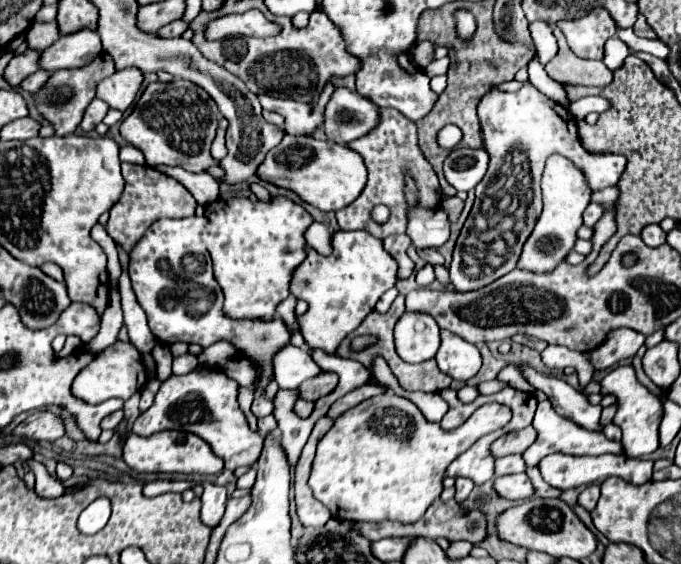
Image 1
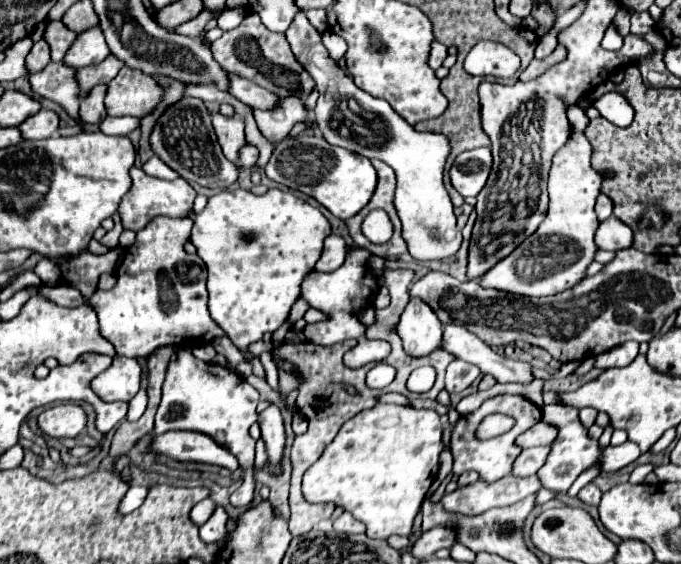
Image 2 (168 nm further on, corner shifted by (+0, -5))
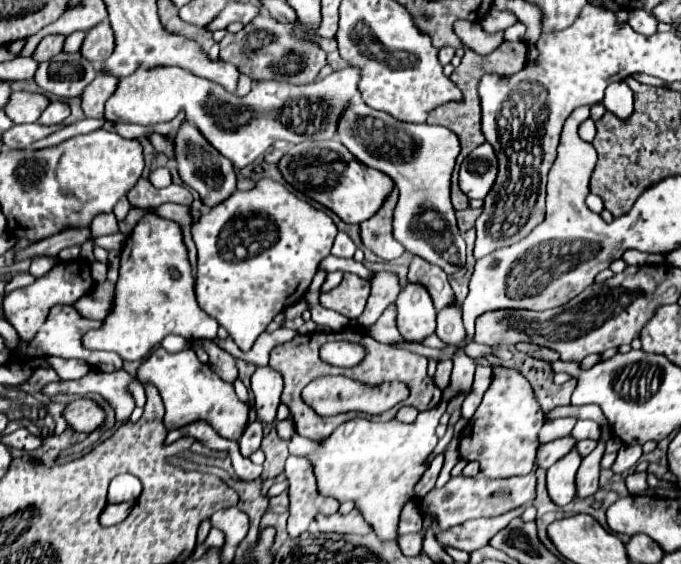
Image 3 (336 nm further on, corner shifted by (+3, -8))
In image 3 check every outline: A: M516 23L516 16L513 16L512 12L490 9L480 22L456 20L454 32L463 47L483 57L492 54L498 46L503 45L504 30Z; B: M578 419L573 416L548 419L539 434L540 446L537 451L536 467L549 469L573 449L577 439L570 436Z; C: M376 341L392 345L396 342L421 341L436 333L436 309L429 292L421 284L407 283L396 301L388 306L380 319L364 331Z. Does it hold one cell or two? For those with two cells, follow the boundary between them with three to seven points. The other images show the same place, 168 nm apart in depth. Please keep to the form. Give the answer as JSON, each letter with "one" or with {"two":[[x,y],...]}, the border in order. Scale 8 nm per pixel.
{"A":{"two":[[479,22],[481,27],[488,33],[503,31]]},"B":{"two":[[569,435],[557,437],[540,444]]},"C":{"two":[[394,302],[396,328],[400,335],[408,341]]}}

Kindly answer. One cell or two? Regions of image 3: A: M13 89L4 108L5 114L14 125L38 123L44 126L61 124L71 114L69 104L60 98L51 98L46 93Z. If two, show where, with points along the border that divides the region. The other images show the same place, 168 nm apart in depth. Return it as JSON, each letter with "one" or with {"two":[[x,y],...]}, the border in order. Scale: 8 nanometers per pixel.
{"A":{"two":[[52,98],[38,117],[38,122]]}}

